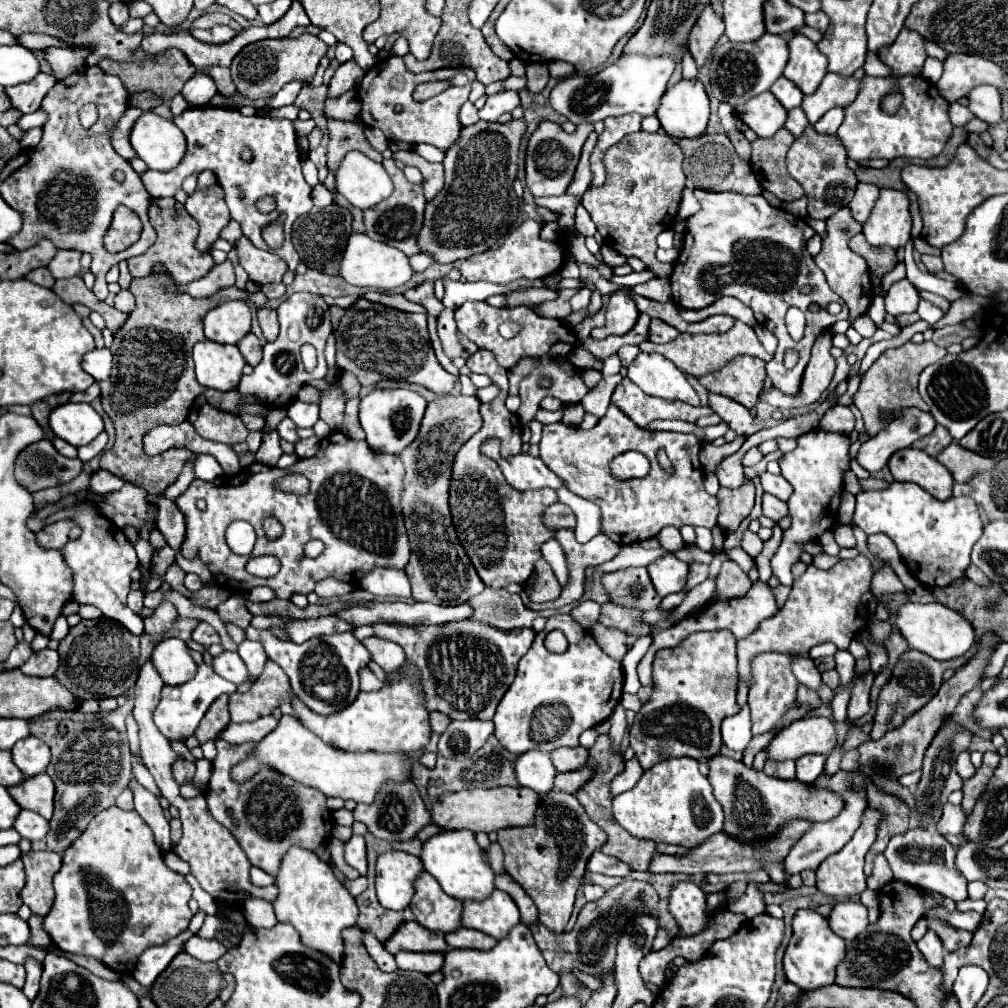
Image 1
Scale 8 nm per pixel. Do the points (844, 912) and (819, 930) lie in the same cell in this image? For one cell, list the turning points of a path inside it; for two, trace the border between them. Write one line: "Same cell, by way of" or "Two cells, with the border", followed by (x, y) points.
Two cells, with the border (828, 918), (828, 924), (831, 926), (831, 929), (837, 935), (839, 935), (839, 937), (842, 937), (847, 943)

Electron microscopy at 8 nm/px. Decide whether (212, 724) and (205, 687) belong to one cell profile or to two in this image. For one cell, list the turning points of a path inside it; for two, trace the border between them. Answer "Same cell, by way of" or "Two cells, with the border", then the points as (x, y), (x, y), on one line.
Two cells, with the border (194, 736), (195, 731), (199, 728), (201, 719), (209, 710), (211, 703), (221, 695), (227, 694), (229, 696)

